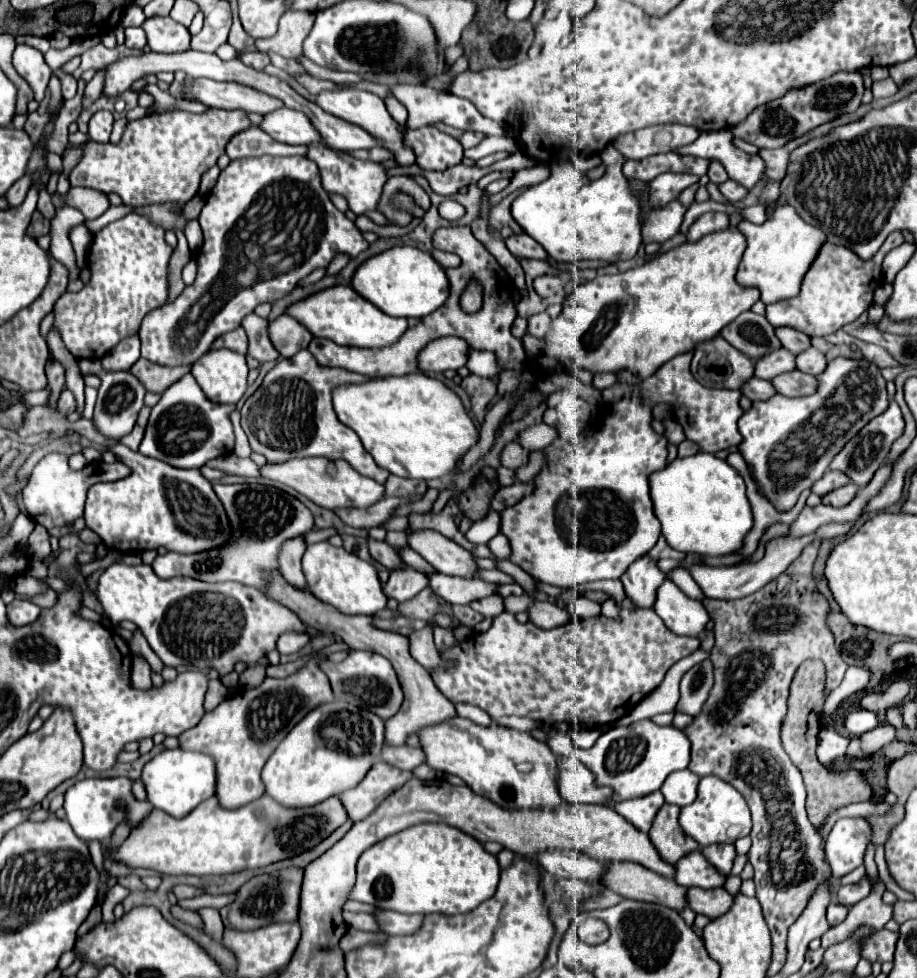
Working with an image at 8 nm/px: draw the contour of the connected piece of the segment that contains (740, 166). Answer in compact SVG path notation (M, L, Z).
M729 129L702 132L690 146L678 148L678 154L692 154L708 160L718 160L728 176L744 188L754 188L766 172L766 162L760 156L750 156L734 146L734 136Z

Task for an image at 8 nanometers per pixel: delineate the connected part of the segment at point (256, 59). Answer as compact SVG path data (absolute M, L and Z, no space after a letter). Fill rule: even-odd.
M244 52L244 54L240 56L240 60L242 60L246 66L252 66L254 70L264 70L264 66L270 64L268 54L264 54L264 52Z

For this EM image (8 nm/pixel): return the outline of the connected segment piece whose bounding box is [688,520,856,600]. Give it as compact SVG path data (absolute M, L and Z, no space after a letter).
M856 520L854 522L830 522L830 524L822 524L816 532L800 536L800 538L796 538L796 536L772 538L766 542L764 556L758 562L746 562L746 564L738 564L732 568L712 568L712 566L704 566L704 564L692 564L688 570L690 570L690 576L696 580L696 584L702 588L702 592L706 594L706 598L718 598L718 600L742 598L742 596L748 596L748 594L760 590L764 584L774 580L776 576L780 576L796 560L796 556L800 556L804 546L808 546L810 542L814 542L814 540L822 542L822 540L846 536L854 528L854 524L856 524Z

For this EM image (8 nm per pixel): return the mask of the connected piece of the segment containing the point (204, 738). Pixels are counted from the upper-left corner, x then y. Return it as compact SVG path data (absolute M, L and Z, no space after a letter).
M310 660L302 670L288 678L266 678L260 686L238 690L234 696L226 698L210 714L204 714L196 728L190 728L180 736L180 748L216 756L216 796L220 796L224 808L238 808L264 794L260 770L278 742L312 708L316 708L316 704L328 700L334 700L330 682L318 668L318 660Z

